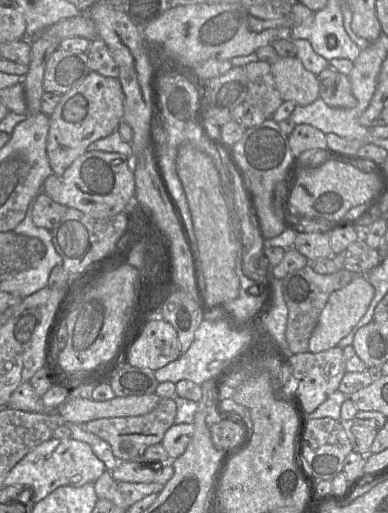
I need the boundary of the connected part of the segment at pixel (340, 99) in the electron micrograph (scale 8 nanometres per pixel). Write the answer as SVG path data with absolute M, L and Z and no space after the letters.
M332 67L325 68L319 75L319 98L335 108L354 108L357 100L352 94L349 76Z

